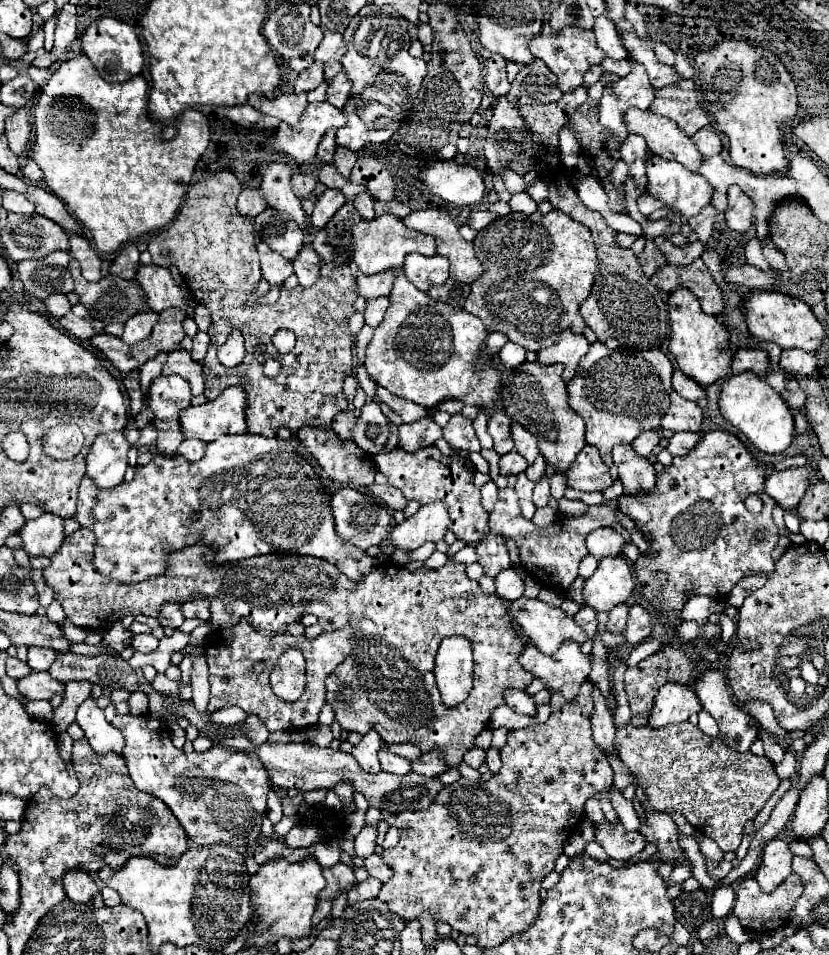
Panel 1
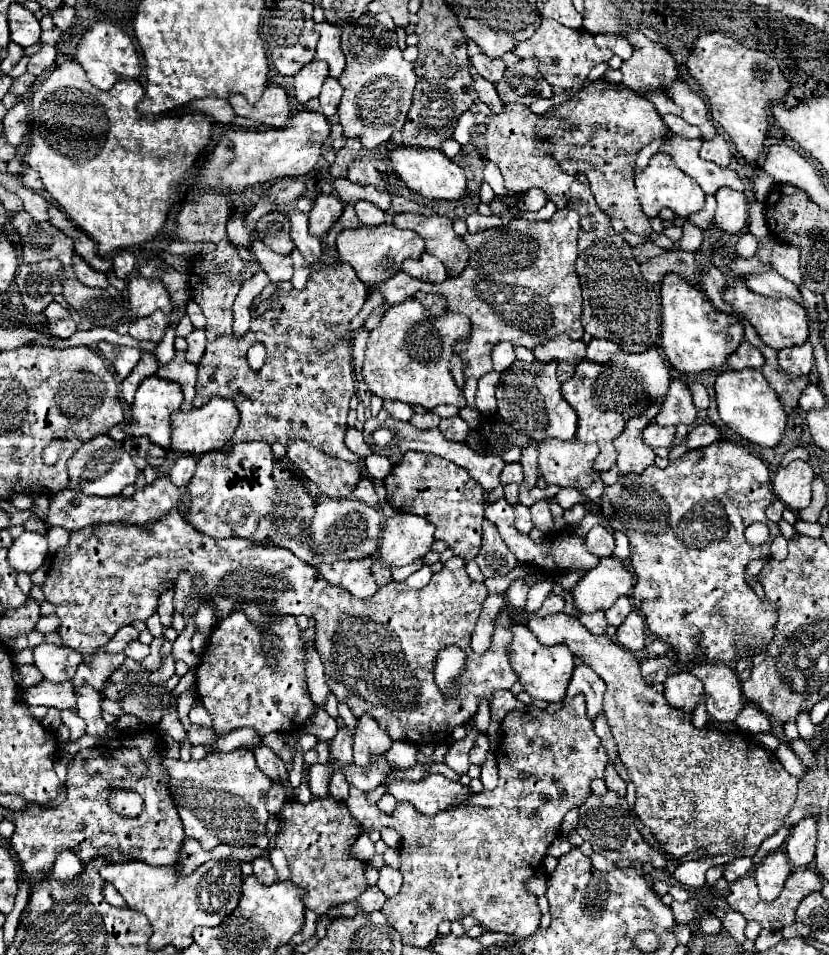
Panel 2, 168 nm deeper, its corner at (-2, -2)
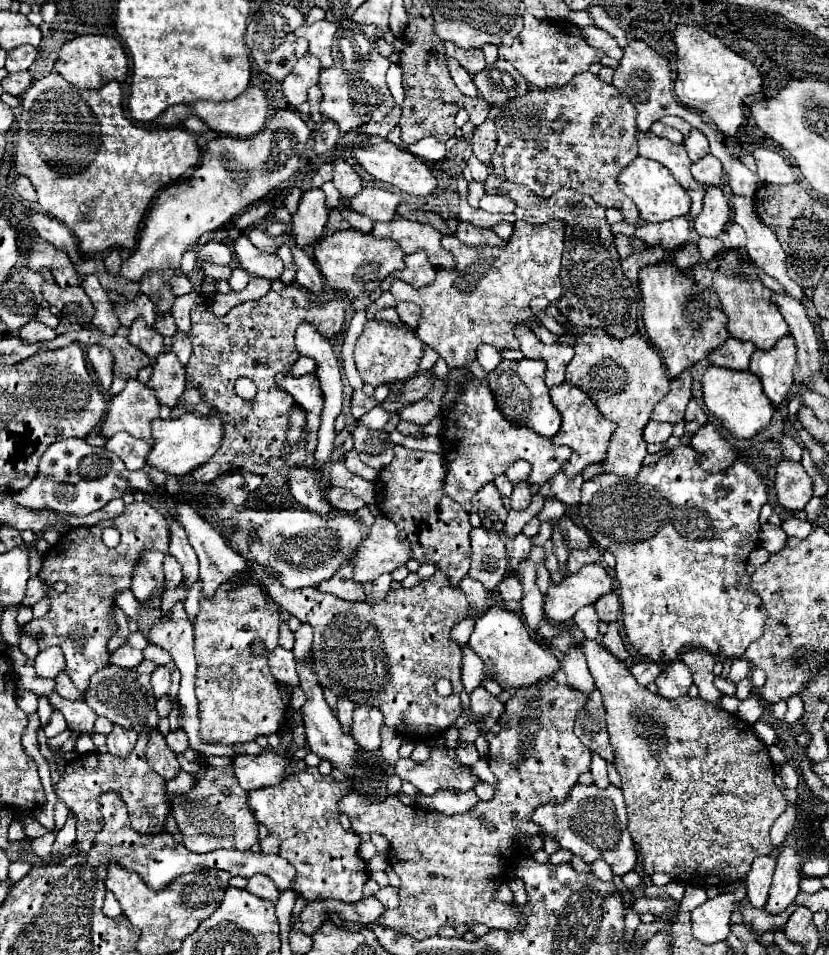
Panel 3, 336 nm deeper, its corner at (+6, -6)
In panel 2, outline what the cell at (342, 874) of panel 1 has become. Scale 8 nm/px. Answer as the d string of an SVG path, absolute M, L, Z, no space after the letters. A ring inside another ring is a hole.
M331 796L313 798L309 804L299 804L297 800L287 800L279 812L279 822L281 822L281 826L279 826L277 846L285 852L285 858L289 862L291 882L295 882L299 888L303 888L307 892L305 906L309 910L323 916L323 914L327 914L329 908L355 900L367 888L367 880L363 874L365 864L361 860L353 860L351 856L347 856L349 846L361 834L361 826L359 826L359 822L355 822L355 818L351 818L345 802L339 802Z

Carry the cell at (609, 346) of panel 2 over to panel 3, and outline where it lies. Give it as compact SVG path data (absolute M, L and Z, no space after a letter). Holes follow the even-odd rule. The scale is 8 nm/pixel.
M553 304L547 306L545 312L565 328L565 334L575 336L575 344L573 344L575 356L573 362L567 366L565 382L571 386L579 386L583 388L583 392L591 394L591 400L599 406L605 418L617 424L611 436L607 458L601 462L601 472L635 478L647 454L643 428L649 422L655 404L669 390L669 378L655 346L639 332L623 340L613 338L605 330L585 330L583 334L577 334L577 330L567 322L565 316L559 314L559 310Z

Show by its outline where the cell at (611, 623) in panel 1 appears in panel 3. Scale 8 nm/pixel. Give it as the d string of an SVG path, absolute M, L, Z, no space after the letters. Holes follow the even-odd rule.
M615 592L603 594L603 598L599 598L593 606L603 622L615 622L619 618L621 606L619 606L619 596Z

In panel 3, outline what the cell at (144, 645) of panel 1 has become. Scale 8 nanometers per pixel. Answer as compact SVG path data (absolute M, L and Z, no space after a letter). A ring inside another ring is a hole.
M123 644L119 650L111 652L109 664L121 666L121 668L137 668L143 662L143 654L137 648L131 648L129 644Z

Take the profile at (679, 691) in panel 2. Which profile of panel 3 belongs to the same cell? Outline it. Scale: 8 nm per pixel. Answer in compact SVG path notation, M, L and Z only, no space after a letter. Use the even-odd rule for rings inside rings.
M675 660L675 662L667 664L667 668L659 674L659 678L655 680L655 684L657 684L659 694L663 698L685 696L687 690L689 690L689 686L693 684L691 670L681 660Z

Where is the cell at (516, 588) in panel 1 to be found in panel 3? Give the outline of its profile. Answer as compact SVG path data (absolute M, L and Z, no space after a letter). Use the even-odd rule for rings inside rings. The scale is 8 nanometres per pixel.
M507 576L503 578L503 582L497 586L497 592L503 600L521 600L523 596L523 590L521 590L521 584L515 576Z

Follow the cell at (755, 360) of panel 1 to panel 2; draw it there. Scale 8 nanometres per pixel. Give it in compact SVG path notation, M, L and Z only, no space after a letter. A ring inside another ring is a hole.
M741 342L741 346L727 360L727 366L733 370L745 370L745 368L759 368L761 370L763 364L765 364L763 354L747 342Z

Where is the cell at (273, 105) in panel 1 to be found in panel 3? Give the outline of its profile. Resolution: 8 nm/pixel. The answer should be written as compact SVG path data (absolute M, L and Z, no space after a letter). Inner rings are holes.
M251 86L231 102L195 102L191 104L191 112L211 130L247 138L265 128L267 98L263 90Z

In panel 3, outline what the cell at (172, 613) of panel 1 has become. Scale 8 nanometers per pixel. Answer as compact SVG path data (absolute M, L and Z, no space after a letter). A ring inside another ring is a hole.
M147 550L135 566L135 574L131 576L131 592L139 602L147 602L151 592L165 582L163 576L163 552Z

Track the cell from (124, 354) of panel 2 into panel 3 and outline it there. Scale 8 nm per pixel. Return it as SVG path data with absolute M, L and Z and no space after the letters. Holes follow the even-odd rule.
M89 346L87 358L89 358L93 370L97 372L101 388L109 390L111 380L113 380L113 356L111 356L111 352L103 346Z

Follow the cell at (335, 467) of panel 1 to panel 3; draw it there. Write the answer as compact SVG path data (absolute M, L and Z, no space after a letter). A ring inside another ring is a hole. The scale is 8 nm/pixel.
M293 468L289 470L289 490L293 498L307 510L317 512L317 514L329 514L331 506L327 504L323 492L327 486L321 484L321 478L315 470L307 468Z

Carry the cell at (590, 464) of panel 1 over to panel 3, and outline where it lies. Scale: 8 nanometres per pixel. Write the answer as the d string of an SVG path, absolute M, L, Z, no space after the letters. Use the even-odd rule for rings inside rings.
M469 374L465 388L459 392L457 400L443 410L443 422L447 422L447 430L443 430L441 438L443 458L447 462L443 492L455 498L455 502L459 502L469 514L471 498L477 494L477 490L483 488L487 482L493 482L517 458L531 462L533 484L545 484L553 474L561 470L561 464L567 462L571 456L571 448L555 446L551 444L551 440L535 434L533 430L507 422L493 400L487 380L477 380L473 374Z

